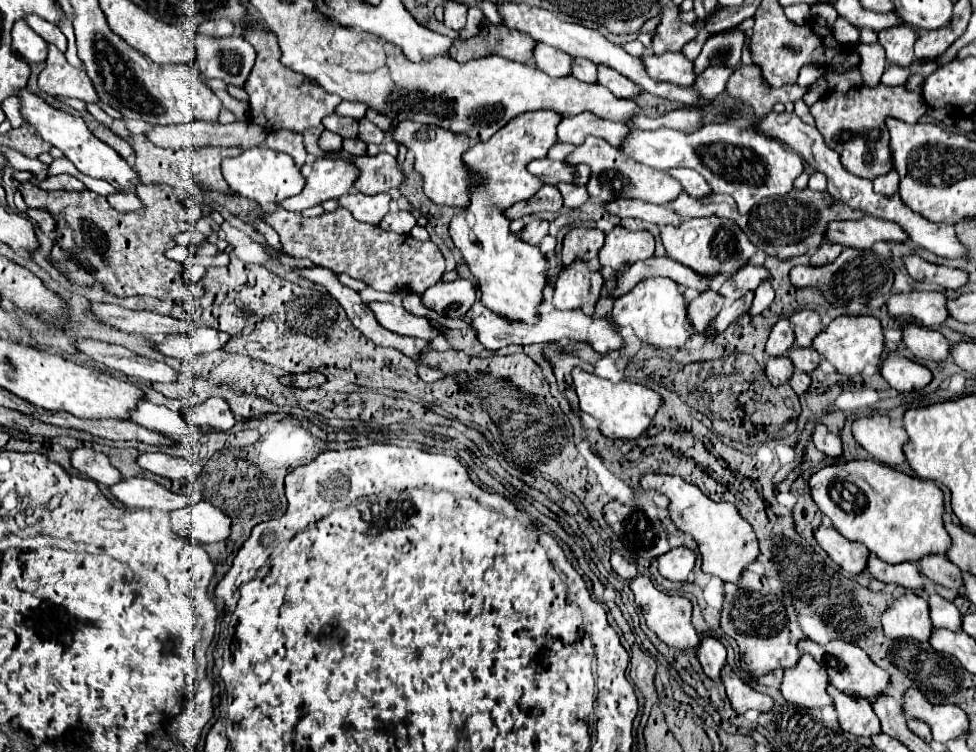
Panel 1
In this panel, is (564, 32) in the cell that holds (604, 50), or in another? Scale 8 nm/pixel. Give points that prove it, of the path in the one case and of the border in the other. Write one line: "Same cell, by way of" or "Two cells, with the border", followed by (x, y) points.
Same cell, by way of (584, 39)

